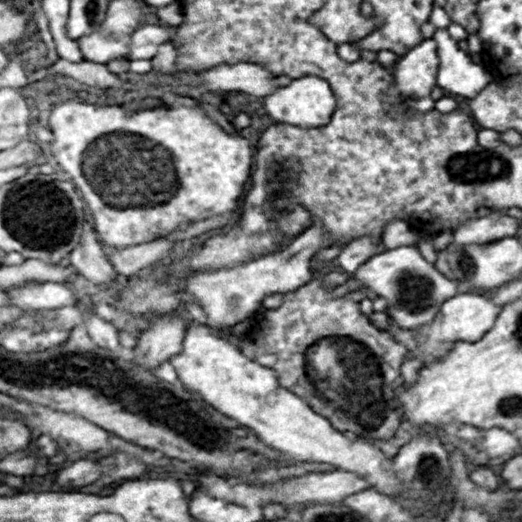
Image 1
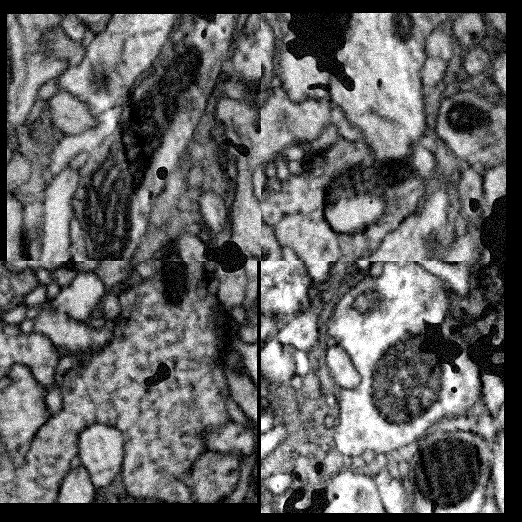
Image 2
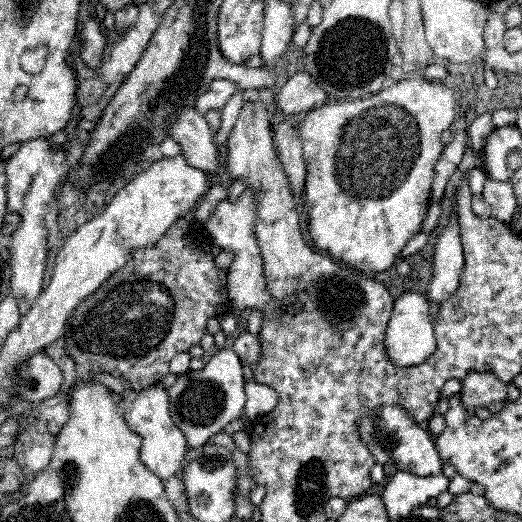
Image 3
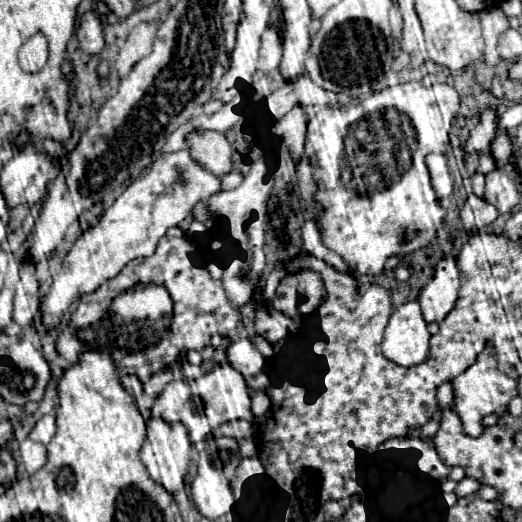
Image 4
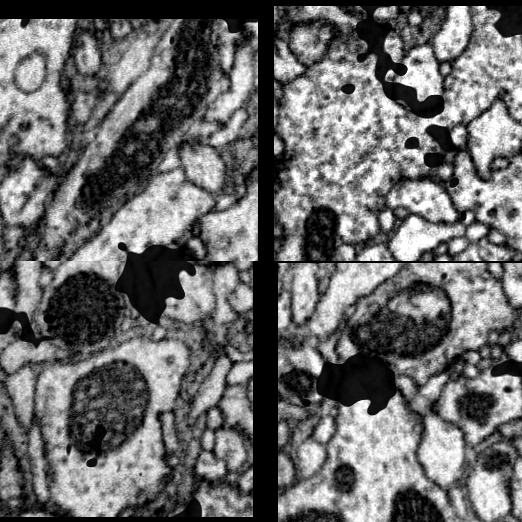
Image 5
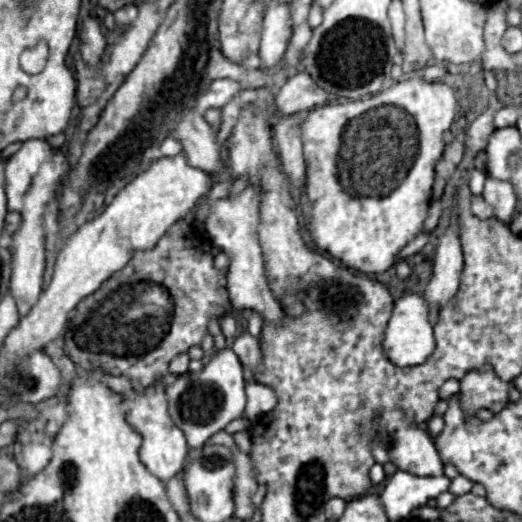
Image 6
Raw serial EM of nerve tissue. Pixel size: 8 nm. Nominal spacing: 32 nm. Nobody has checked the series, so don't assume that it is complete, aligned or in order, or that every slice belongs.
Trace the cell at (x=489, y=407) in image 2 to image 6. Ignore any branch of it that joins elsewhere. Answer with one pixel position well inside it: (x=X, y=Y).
(x=286, y=132)

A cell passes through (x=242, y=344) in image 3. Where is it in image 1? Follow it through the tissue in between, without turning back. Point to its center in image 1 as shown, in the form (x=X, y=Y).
(x=357, y=251)

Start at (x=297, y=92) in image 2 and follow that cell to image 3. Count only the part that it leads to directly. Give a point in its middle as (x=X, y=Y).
(x=163, y=448)

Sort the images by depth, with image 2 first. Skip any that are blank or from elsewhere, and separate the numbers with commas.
2, 4, 5, 1, 6, 3

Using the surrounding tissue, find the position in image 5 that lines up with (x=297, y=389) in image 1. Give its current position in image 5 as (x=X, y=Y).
(x=406, y=270)

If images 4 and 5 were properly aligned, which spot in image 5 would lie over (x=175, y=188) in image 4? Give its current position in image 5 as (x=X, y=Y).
(x=172, y=206)

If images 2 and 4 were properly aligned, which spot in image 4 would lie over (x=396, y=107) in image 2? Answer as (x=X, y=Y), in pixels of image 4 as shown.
(x=84, y=401)

